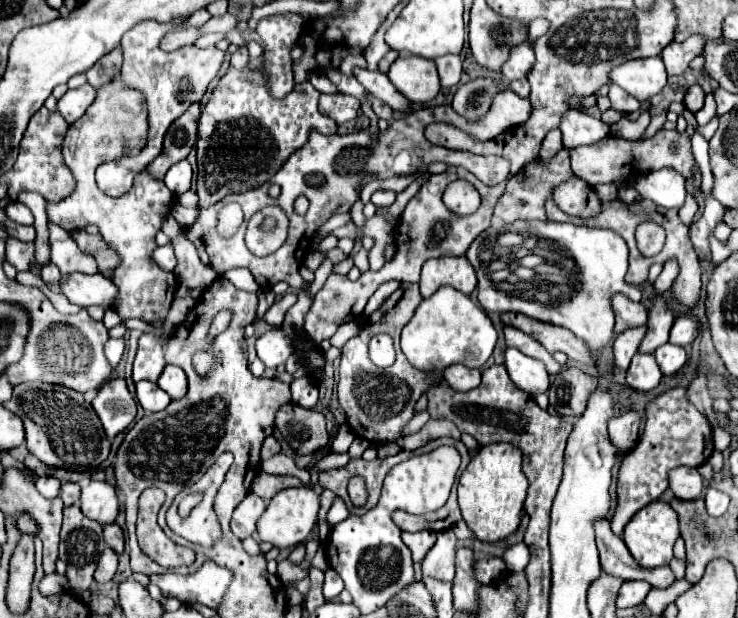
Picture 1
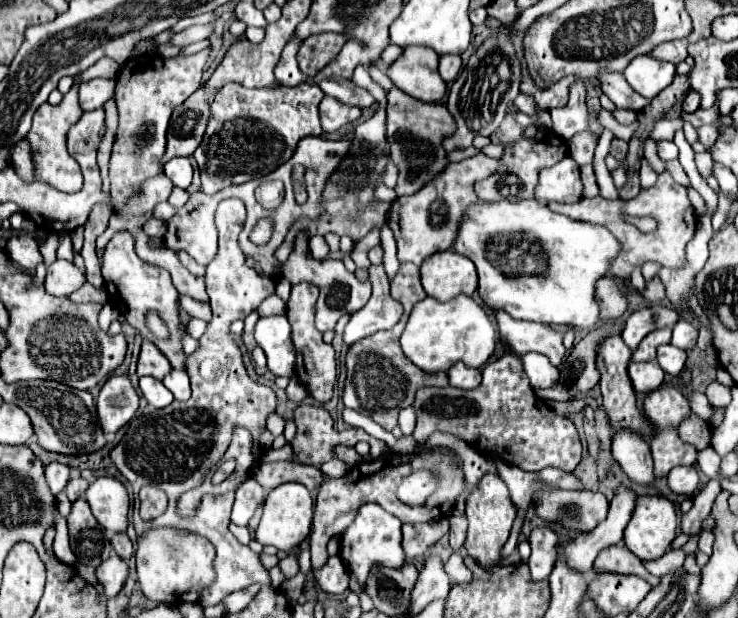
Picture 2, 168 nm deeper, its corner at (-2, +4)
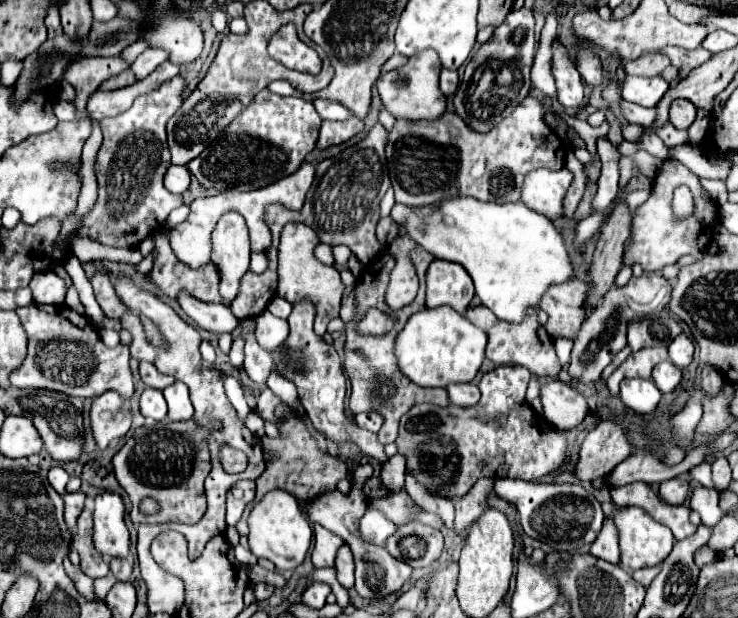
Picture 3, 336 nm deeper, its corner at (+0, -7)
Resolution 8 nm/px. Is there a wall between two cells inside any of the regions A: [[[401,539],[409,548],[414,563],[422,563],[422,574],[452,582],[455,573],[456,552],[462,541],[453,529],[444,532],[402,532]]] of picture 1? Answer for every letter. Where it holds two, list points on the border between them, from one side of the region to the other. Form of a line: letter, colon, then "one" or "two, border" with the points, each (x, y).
A: two, border (437, 533), (434, 543), (422, 559), (422, 562)

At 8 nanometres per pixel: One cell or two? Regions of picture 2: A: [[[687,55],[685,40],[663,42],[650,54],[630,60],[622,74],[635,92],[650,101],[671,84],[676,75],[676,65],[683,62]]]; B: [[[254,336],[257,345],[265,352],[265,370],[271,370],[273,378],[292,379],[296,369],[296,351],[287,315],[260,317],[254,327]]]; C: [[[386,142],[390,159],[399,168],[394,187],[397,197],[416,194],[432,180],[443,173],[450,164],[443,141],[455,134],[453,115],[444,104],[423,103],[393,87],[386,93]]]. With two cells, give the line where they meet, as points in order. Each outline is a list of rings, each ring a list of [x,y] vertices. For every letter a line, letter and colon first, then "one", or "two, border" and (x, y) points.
A: two, border (649, 54), (659, 59), (670, 61), (675, 65)
B: one
C: one

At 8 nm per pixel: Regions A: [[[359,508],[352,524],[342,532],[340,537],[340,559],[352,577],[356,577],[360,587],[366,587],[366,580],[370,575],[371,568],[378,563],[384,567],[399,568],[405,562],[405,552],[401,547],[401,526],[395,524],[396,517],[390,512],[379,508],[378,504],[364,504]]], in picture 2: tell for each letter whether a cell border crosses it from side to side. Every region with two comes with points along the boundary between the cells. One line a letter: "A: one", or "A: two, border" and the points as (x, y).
A: one

